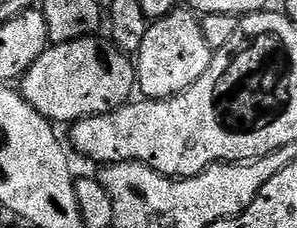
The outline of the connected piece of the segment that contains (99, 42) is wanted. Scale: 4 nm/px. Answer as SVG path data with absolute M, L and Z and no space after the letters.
M102 37L77 39L71 43L56 43L47 47L36 65L32 65L32 69L28 69L28 73L20 80L20 94L26 98L28 105L32 105L36 113L55 125L73 125L79 119L87 119L89 115L103 115L114 111L131 102L133 95L130 94L135 94L135 91L136 67L131 56L125 51L119 51L113 43Z

